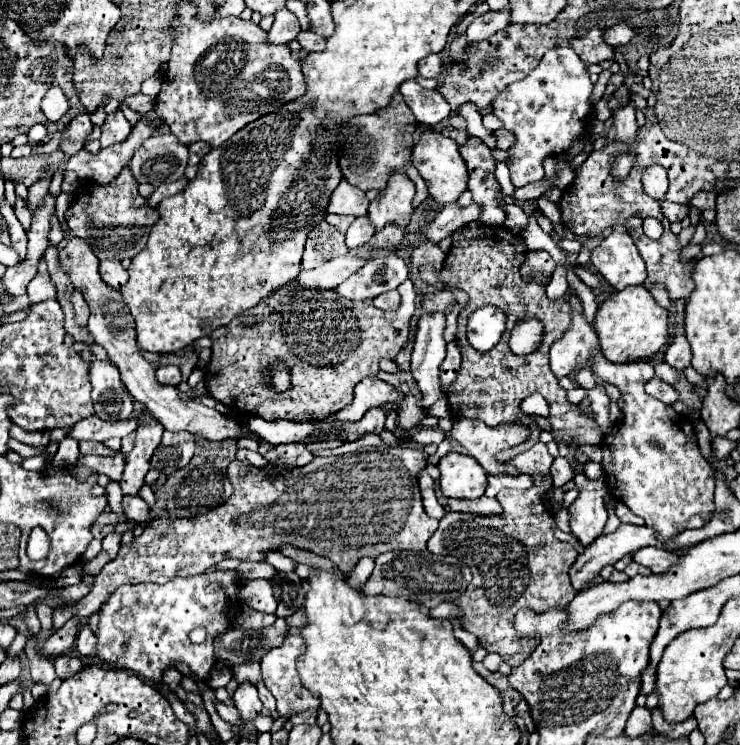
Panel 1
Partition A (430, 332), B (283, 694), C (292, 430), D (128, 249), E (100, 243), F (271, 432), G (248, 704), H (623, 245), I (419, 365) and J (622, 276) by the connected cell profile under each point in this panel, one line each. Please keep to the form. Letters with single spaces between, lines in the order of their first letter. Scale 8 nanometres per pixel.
A I
B
C F
D E
G
H J

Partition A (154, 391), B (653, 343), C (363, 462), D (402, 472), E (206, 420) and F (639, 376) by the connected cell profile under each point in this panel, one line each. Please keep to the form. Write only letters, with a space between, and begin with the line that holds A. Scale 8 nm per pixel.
A E
B
C D
F

